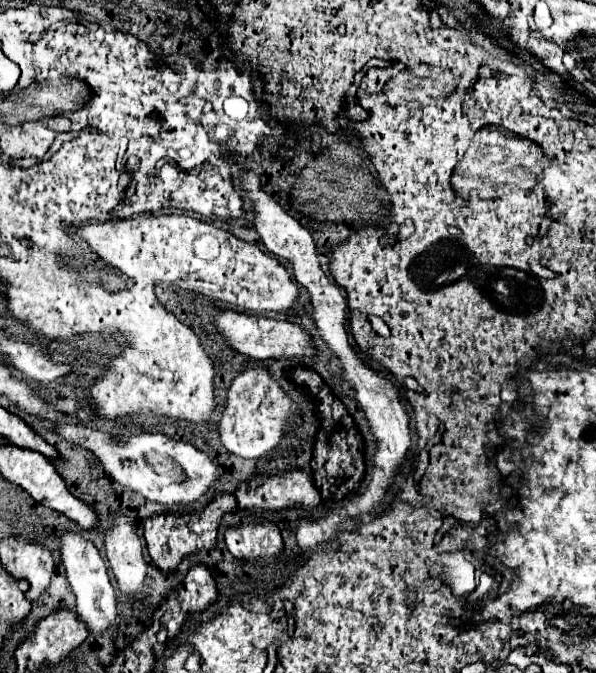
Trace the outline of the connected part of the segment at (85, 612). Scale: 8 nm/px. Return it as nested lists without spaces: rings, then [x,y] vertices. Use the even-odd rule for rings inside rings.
[[[61,532],[59,544],[61,544],[61,560],[65,564],[69,584],[73,588],[73,594],[77,596],[77,620],[81,620],[81,624],[85,624],[91,634],[101,636],[105,630],[111,630],[117,620],[117,596],[109,582],[105,562],[99,550],[95,548],[95,544],[85,540],[83,536]]]

